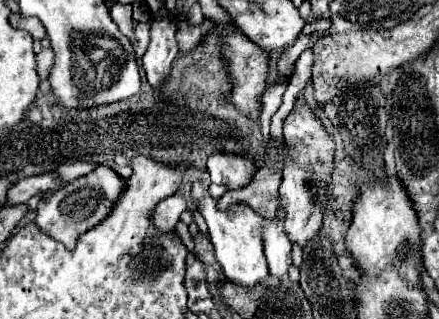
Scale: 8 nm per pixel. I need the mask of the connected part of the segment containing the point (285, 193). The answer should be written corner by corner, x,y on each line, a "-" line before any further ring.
302,101
294,105
290,115
284,119
284,139
290,145
290,157
284,165
282,173
282,185
280,185
280,203
284,211
284,229
286,237
300,245
304,251
314,235
322,227
322,213
320,207
314,205
314,193
306,187
308,181
324,181
332,173
332,155
334,155
334,139
322,129
322,123
314,117
310,107

